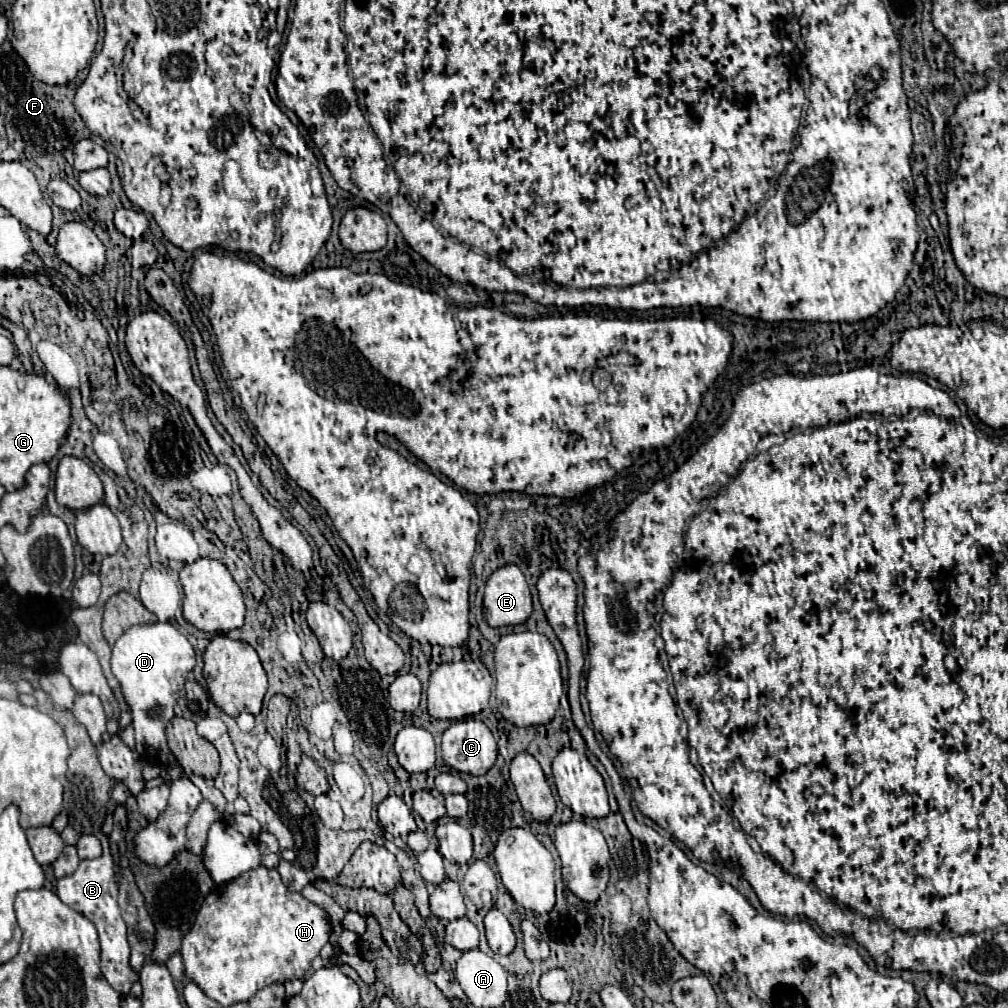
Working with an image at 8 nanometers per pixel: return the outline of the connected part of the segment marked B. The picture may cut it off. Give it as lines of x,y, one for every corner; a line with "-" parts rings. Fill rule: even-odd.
102,832
97,837
102,843
102,856
94,860
82,860
74,874
60,878
56,884
56,894
60,896
64,904
68,904
70,908
86,916
96,926
100,936
100,946
102,946
102,952
100,952
102,974
116,992
128,994
132,984
138,980
138,974
130,968
130,962
128,962
130,946
126,938
126,924
122,920
120,906
118,906
118,884
114,878
116,874
114,874
114,860
110,852
109,838

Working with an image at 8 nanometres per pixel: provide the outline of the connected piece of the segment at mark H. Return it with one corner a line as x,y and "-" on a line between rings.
260,866
252,872
240,874
228,884
216,886
206,896
196,916
196,924
182,940
184,950
180,950
180,954
184,954
184,976
222,1006
248,1002
258,990
270,984
304,978
312,968
312,960
320,954
324,944
328,944
332,934
330,928
330,914
324,908
306,900
300,892
288,890
276,868

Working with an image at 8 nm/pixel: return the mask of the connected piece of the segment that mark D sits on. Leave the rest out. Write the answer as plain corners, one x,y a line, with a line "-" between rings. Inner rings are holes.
170,622
138,624
128,628
116,640
112,646
110,664
132,712
132,724
120,734
120,738
140,756
142,762
152,762
158,766
174,764
176,758
166,744
164,728
174,716
174,706
180,690
184,688
186,676
196,664
192,644

